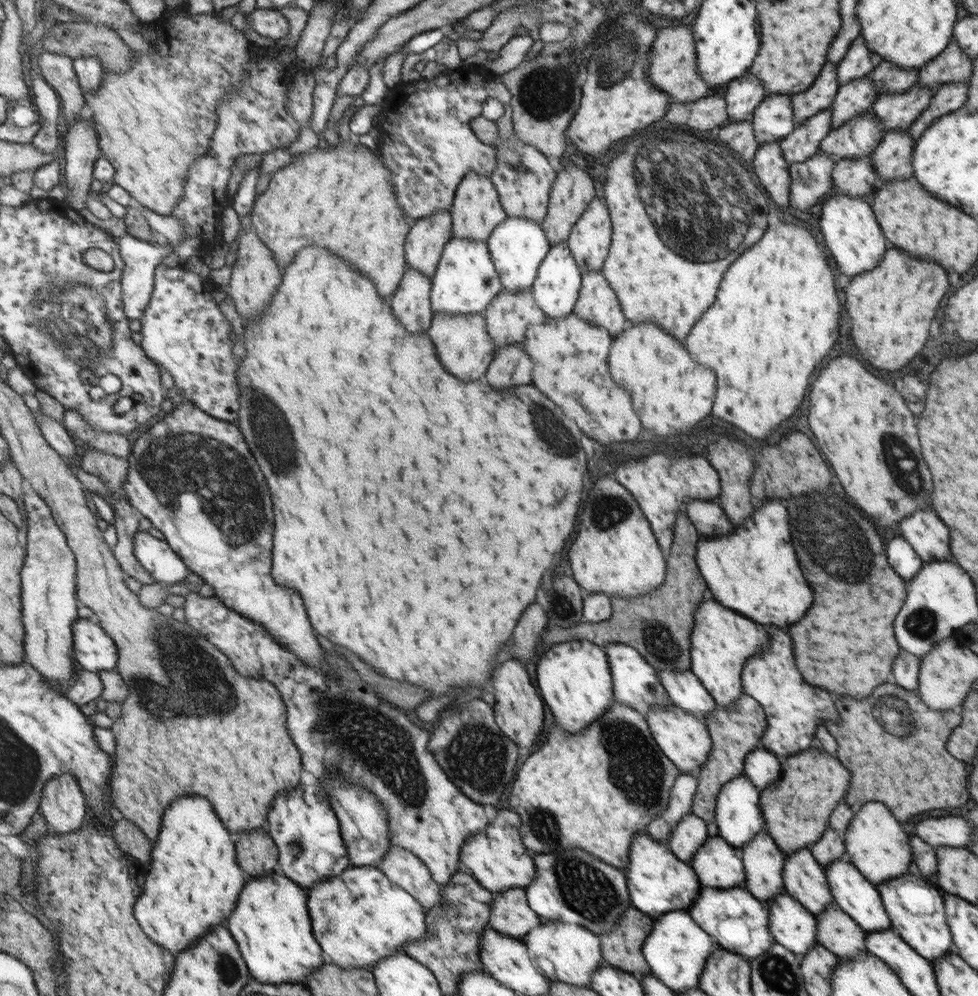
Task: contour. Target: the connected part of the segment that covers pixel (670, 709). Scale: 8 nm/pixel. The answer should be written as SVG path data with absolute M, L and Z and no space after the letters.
M671 702L666 707L653 707L651 711L646 712L645 717L652 737L659 745L661 752L680 769L681 773L691 774L695 768L699 769L703 766L708 758L708 752L711 751L712 742L701 720L697 720L696 716L676 707Z

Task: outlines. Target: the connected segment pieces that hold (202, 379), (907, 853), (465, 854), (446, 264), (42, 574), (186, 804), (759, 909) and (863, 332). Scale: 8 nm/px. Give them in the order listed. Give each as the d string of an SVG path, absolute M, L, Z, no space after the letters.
M159 265L156 270L154 282L154 291L148 306L148 309L145 309L143 316L140 318L142 326L142 342L141 346L145 348L145 352L153 359L156 360L156 363L159 363L160 366L165 368L169 374L171 374L175 386L179 387L180 392L185 399L189 399L193 404L196 404L199 408L207 411L211 416L217 417L219 420L225 420L227 422L237 422L238 412L240 409L240 388L238 385L238 368L240 365L239 360L233 356L233 345L231 344L231 336L229 332L232 332L232 326L227 321L227 318L223 316L223 312L219 310L219 306L211 300L211 294L207 296L205 294L205 284L203 284L203 279L201 279L197 274L193 272L185 272L179 267L171 267L166 265Z
M869 802L861 808L854 808L841 837L845 858L873 885L913 871L911 846L907 846L907 834L903 834L897 820L893 820L889 810L879 802Z
M498 809L491 812L489 826L484 831L471 835L462 848L462 862L489 892L501 892L511 887L525 890L535 878L535 862L520 841L519 823L518 814L513 810Z
M453 237L444 248L444 255L432 283L432 306L435 314L483 315L491 306L491 300L502 290L501 281L490 259L488 241L461 237Z
M35 490L25 496L28 524L28 555L23 567L23 604L25 604L26 655L29 663L55 688L56 684L73 678L75 654L73 625L79 620L78 564L73 550L67 546L67 536L57 525L47 501Z
M187 796L173 802L153 845L145 890L137 902L137 920L157 944L179 954L211 928L225 926L223 922L233 914L247 874L237 862L231 832L203 796Z
M701 886L701 896L696 897L697 904L692 904L693 908L689 907L687 911L692 919L713 938L717 946L737 953L749 962L772 946L774 940L768 931L767 906L745 888L739 886L718 889Z
M889 248L889 252L885 252L885 260L881 260L881 264L873 268L873 272L861 272L861 276L847 280L845 306L847 306L847 316L851 322L851 338L861 358L867 360L877 370L899 370L901 366L905 366L927 342L929 322L947 286L949 284L947 284L945 270L939 264L915 260L899 248Z

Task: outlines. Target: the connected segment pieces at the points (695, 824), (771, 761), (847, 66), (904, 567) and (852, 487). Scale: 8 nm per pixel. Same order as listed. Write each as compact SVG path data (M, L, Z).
M692 812L682 816L673 825L671 835L666 840L667 847L678 859L689 864L693 853L707 838L706 823Z
M763 746L755 747L748 752L744 760L744 775L752 781L753 786L759 790L765 790L773 786L780 777L780 762L773 753L770 753Z
M858 36L851 42L843 59L837 64L838 86L871 73L879 62L881 62L881 58L875 56L865 46L863 38Z
M902 537L891 538L885 544L885 556L887 556L890 568L897 576L901 576L905 583L921 570L920 566L923 563Z
M849 354L831 358L817 376L819 378L813 380L813 392L809 394L809 428L815 434L817 448L821 448L825 456L829 456L829 464L833 464L837 480L845 484L845 492L849 492L849 496L865 512L865 516L873 516L873 520L877 520L877 524L881 526L891 526L907 514L931 506L933 486L931 474L927 472L927 466L921 460L917 444L917 418L913 418L913 414L903 404L901 396L893 390L893 386L867 372L865 366Z

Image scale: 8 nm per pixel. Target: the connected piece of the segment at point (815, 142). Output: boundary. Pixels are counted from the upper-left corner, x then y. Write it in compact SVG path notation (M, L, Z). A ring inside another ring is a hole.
M830 109L816 112L795 125L791 134L779 140L782 155L789 166L813 156L818 151L823 137L831 129L831 119Z

